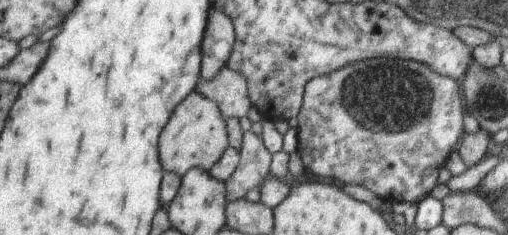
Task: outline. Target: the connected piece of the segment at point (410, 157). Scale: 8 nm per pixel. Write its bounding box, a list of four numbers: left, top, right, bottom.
[297,59,462,203]

